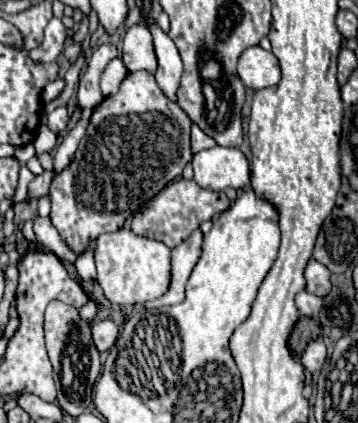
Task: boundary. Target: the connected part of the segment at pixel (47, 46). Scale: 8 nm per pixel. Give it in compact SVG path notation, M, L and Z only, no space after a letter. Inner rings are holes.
M51 18L47 28L45 28L45 40L41 46L37 46L35 50L31 50L31 58L35 62L53 62L57 60L57 56L61 54L63 46L67 40L67 32L65 26L59 18Z

